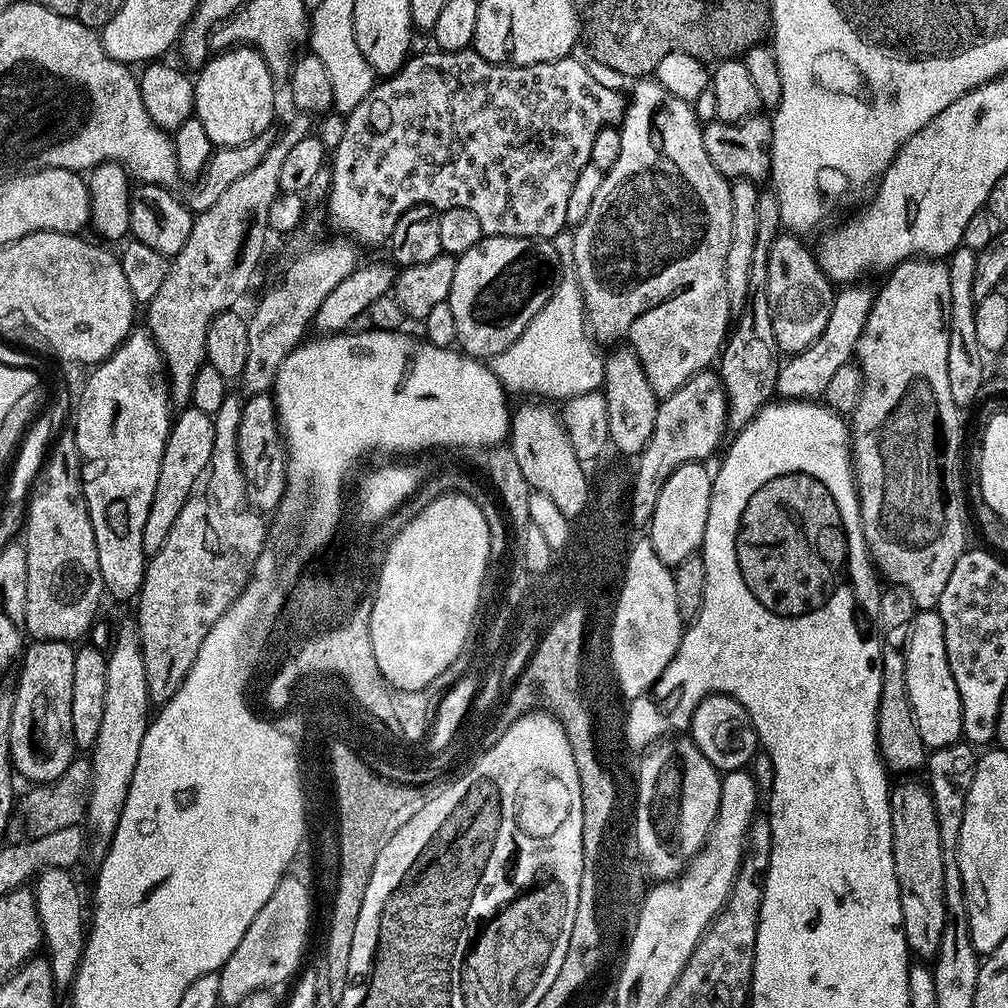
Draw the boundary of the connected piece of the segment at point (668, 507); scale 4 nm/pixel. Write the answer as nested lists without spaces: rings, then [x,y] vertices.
[[[703,463],[684,464],[662,486],[658,494],[658,506],[650,521],[650,539],[658,558],[674,566],[686,558],[697,555],[704,542],[704,531],[710,510],[713,477]]]

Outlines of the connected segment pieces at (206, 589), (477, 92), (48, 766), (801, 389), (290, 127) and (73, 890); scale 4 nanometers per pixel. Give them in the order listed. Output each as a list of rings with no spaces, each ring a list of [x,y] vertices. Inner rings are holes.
[[[229,394],[222,402],[222,406],[218,406],[218,410],[212,417],[212,421],[214,422],[214,451],[210,453],[210,462],[206,466],[202,479],[188,495],[186,506],[182,506],[182,514],[178,514],[178,522],[174,522],[174,526],[170,526],[170,535],[166,538],[166,542],[162,542],[162,550],[158,550],[151,556],[144,570],[144,585],[140,587],[140,595],[138,597],[140,609],[136,612],[134,623],[140,638],[140,649],[142,650],[142,658],[146,666],[146,690],[148,691],[148,699],[156,706],[162,706],[180,689],[182,682],[186,678],[186,674],[190,670],[190,666],[194,662],[194,658],[198,654],[198,650],[202,646],[202,642],[206,638],[206,634],[210,634],[214,622],[218,622],[218,618],[222,618],[222,614],[226,614],[228,607],[240,597],[242,590],[248,586],[253,572],[256,571],[260,557],[265,555],[266,552],[266,548],[264,548],[265,517],[248,505],[246,482],[242,478],[242,466],[238,458],[238,422],[242,418],[243,409],[244,406],[241,397],[236,397],[236,394]]]
[[[475,50],[431,51],[424,52],[421,56],[409,57],[395,75],[377,83],[372,92],[354,110],[347,113],[345,133],[342,134],[338,146],[332,151],[333,160],[332,157],[330,160],[332,186],[328,196],[328,216],[336,223],[336,228],[340,231],[337,233],[343,234],[349,241],[360,246],[362,244],[387,245],[390,234],[394,234],[394,222],[398,222],[398,218],[402,218],[406,210],[419,204],[430,205],[437,210],[445,208],[471,210],[478,218],[478,222],[482,222],[485,236],[517,236],[531,240],[551,240],[553,236],[565,231],[568,224],[566,206],[570,203],[570,190],[574,190],[574,182],[578,174],[582,174],[584,167],[591,161],[596,135],[603,128],[619,125],[623,121],[626,107],[625,93],[601,86],[587,72],[586,66],[578,66],[578,62],[571,58],[554,60],[550,64],[509,66],[492,64],[486,58],[479,56]]]
[[[37,640],[29,643],[24,649],[22,657],[22,665],[24,669],[21,670],[20,676],[16,680],[16,697],[14,698],[14,712],[13,718],[10,721],[10,750],[11,764],[17,773],[20,772],[26,779],[32,780],[33,785],[45,784],[54,778],[58,778],[65,770],[72,765],[74,757],[77,755],[78,749],[74,742],[74,726],[70,722],[70,698],[72,697],[72,687],[74,686],[74,658],[76,657],[76,648],[67,640]]]
[[[853,282],[841,287],[833,295],[826,330],[822,330],[822,334],[818,334],[818,338],[806,350],[789,355],[781,363],[776,383],[777,397],[810,401],[823,397],[831,376],[853,359],[856,343],[862,334],[862,326],[866,326],[866,318],[872,309],[873,299],[873,289],[868,289],[864,282]]]
[[[308,114],[293,115],[293,120],[284,128],[284,133],[279,133],[278,139],[270,150],[254,166],[254,170],[249,170],[242,178],[237,178],[232,185],[219,196],[218,202],[210,206],[210,210],[195,213],[190,238],[186,238],[186,246],[178,250],[178,254],[171,257],[166,274],[166,282],[154,294],[154,298],[146,306],[148,312],[147,331],[152,333],[154,342],[164,359],[164,367],[168,373],[168,383],[170,385],[170,400],[173,405],[184,406],[191,401],[194,390],[194,378],[198,378],[198,370],[206,363],[206,330],[210,330],[210,322],[218,314],[235,309],[236,303],[248,292],[248,287],[252,284],[252,275],[256,272],[256,267],[260,264],[260,259],[264,256],[264,243],[270,237],[268,226],[268,207],[270,202],[280,192],[278,177],[282,171],[282,165],[290,155],[290,150],[302,138],[306,138],[313,131],[314,120]]]
[[[46,868],[34,880],[38,918],[44,931],[42,948],[45,953],[48,951],[46,959],[53,985],[60,990],[71,989],[76,981],[86,943],[86,900],[80,897],[80,888],[71,875],[67,868]]]

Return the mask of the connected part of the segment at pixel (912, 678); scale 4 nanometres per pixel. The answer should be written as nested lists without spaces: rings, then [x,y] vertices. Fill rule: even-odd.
[[[917,611],[916,617],[912,620],[912,627],[908,629],[908,642],[902,655],[906,670],[906,690],[910,694],[912,713],[925,749],[931,750],[957,743],[962,736],[962,702],[958,694],[958,686],[954,682],[954,674],[950,674],[950,662],[946,654],[946,638],[939,611]]]

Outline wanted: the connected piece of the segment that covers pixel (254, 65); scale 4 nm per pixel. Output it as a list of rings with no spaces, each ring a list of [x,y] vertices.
[[[233,46],[227,52],[213,55],[199,69],[194,83],[194,116],[202,122],[202,126],[206,126],[206,134],[210,134],[210,142],[214,146],[238,146],[273,127],[272,115],[276,112],[276,88],[272,85],[274,77],[268,63],[255,48]]]

